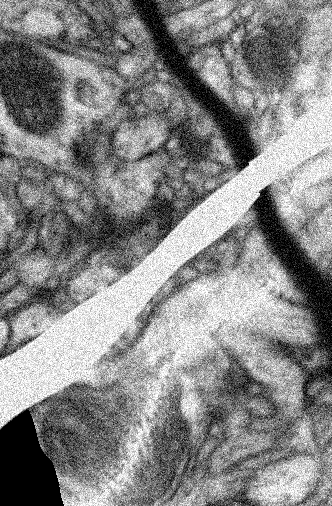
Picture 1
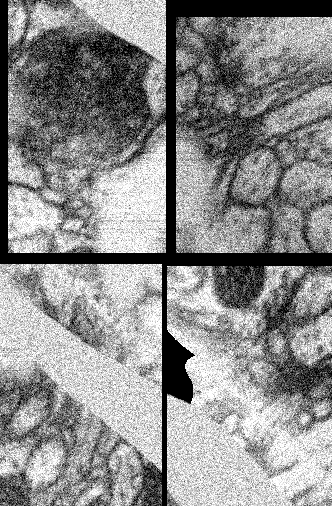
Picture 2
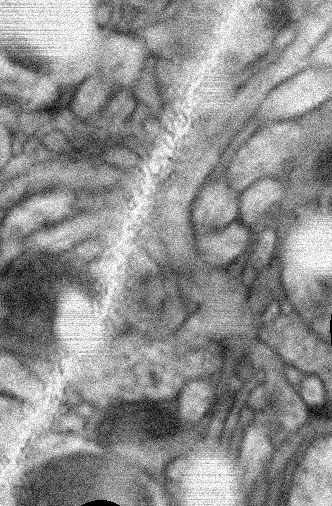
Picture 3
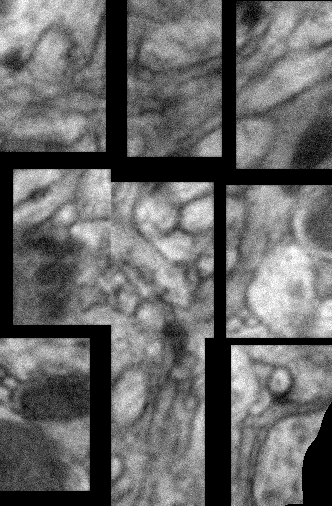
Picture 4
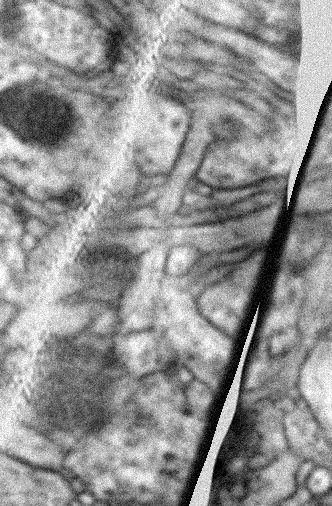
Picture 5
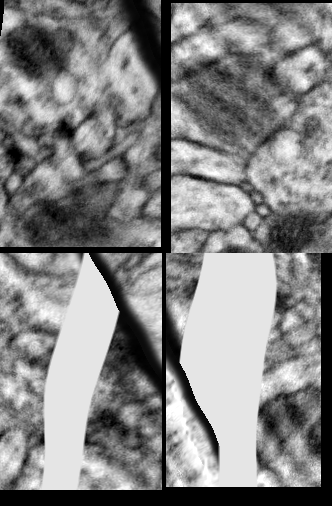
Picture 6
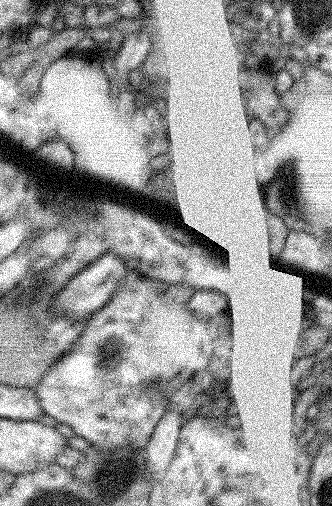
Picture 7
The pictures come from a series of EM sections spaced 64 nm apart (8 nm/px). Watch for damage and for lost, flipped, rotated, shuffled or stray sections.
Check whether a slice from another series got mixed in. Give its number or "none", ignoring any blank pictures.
none

